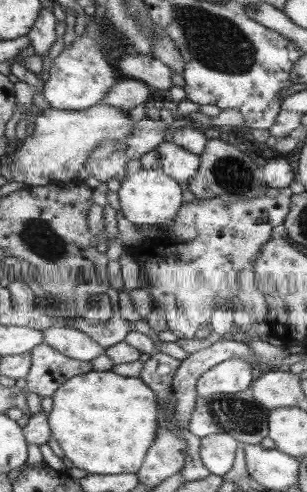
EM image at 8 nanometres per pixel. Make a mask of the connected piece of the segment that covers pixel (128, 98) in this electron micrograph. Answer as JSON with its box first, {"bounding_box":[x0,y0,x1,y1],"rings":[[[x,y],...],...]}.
{"bounding_box":[104,78,149,110],"rings":[[[120,78],[117,85],[106,94],[104,103],[118,109],[132,110],[149,100],[148,88],[144,83],[130,78]]]}

